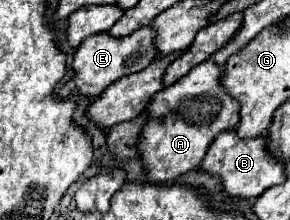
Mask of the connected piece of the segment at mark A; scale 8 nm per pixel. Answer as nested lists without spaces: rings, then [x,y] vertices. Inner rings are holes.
[[[206,60],[192,68],[188,76],[160,90],[146,108],[148,122],[142,128],[138,150],[146,166],[148,180],[168,182],[200,166],[210,142],[224,130],[240,122],[240,104],[222,88],[224,66]]]

